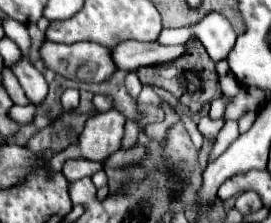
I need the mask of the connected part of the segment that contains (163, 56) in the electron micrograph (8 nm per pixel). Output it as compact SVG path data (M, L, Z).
M126 40L112 48L114 64L120 70L138 70L142 66L154 66L160 62L176 60L184 54L184 46L162 46L158 42L134 42Z

